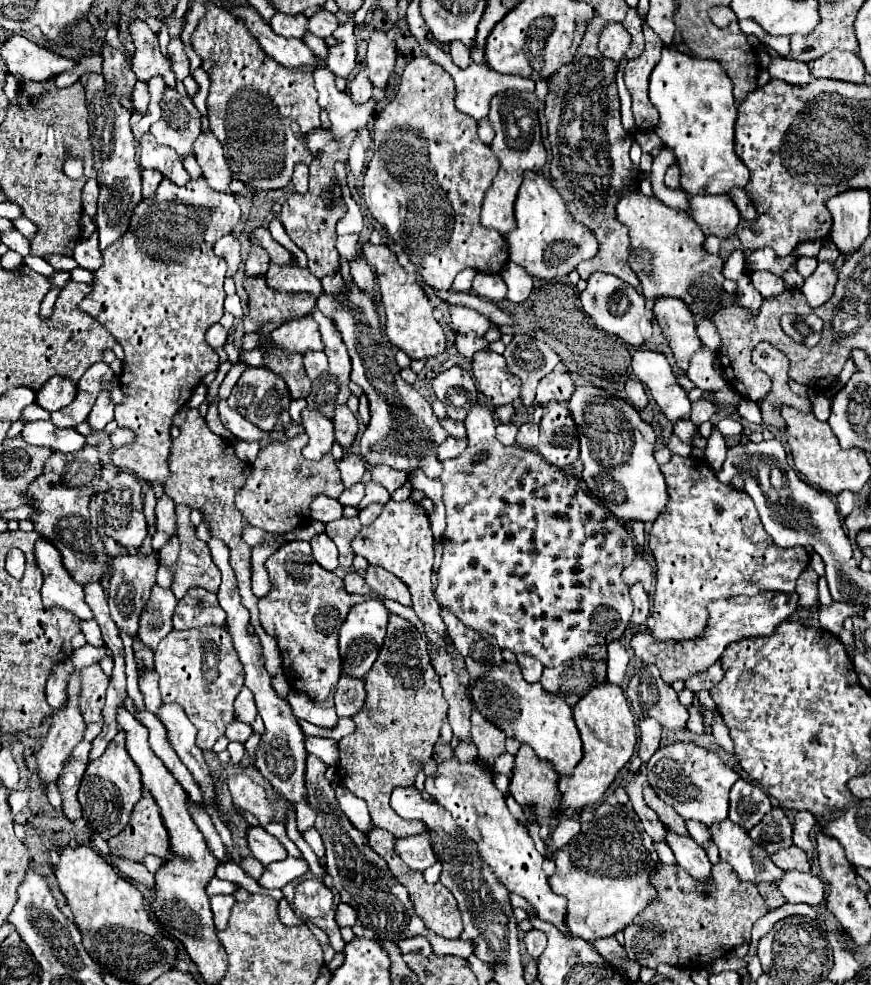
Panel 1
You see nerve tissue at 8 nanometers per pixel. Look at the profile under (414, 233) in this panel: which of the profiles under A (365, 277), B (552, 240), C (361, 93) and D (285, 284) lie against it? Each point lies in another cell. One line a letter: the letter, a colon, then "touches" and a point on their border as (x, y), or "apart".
A: apart
B: touches (507, 248)
C: apart
D: apart

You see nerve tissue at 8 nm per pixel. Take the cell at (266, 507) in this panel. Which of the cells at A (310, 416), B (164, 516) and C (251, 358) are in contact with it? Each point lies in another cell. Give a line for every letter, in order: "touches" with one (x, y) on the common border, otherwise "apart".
A: touches (304, 448)
B: apart
C: apart

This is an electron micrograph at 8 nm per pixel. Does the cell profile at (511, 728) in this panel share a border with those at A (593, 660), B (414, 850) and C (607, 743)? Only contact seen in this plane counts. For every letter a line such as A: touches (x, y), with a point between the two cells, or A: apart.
A: touches (555, 695)
B: apart
C: touches (581, 742)

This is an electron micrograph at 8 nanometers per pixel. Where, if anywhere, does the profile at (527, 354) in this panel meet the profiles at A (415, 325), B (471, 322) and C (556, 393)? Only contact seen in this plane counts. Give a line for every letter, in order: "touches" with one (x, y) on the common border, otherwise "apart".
A: apart
B: apart
C: touches (538, 384)

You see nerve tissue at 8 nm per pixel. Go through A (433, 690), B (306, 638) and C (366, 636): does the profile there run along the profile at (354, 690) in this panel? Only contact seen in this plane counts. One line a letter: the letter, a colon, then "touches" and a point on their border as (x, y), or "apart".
A: touches (364, 700)
B: touches (337, 683)
C: touches (352, 676)

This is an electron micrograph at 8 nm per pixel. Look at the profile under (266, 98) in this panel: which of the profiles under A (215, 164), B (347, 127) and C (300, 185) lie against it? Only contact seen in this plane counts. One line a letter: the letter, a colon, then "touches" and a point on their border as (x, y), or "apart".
A: touches (224, 153)
B: touches (316, 89)
C: touches (293, 170)

